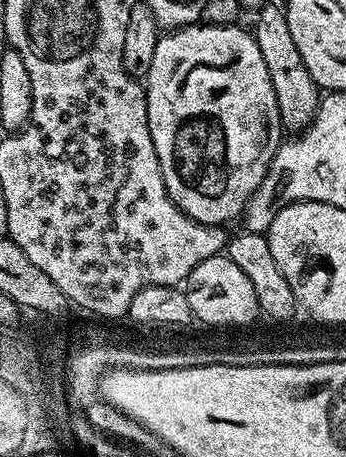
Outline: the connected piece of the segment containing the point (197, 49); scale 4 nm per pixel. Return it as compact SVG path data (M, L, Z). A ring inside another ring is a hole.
M195 24L171 29L163 33L156 44L156 52L152 55L152 68L144 79L146 87L146 107L148 108L148 128L152 132L152 144L156 148L156 156L160 160L160 172L164 186L172 201L181 210L197 222L206 226L225 227L226 222L234 222L243 217L248 200L256 188L260 188L260 180L268 172L268 164L272 156L276 156L278 146L284 140L284 127L280 108L276 104L276 88L272 84L272 76L268 76L268 64L264 64L264 56L260 52L260 44L256 44L253 33L249 29L241 30L241 25L208 26Z

